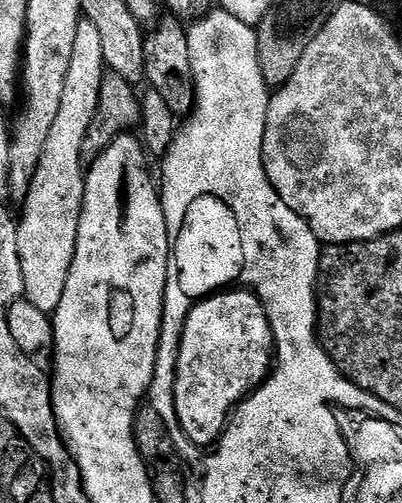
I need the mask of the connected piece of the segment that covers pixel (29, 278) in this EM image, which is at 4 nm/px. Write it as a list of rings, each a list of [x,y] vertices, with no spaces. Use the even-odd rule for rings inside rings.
[[[82,20],[78,24],[78,36],[74,36],[74,57],[70,59],[70,72],[66,72],[66,88],[62,91],[62,104],[58,107],[58,116],[50,127],[46,148],[42,148],[38,172],[34,172],[30,192],[24,197],[22,203],[24,211],[18,214],[16,227],[18,256],[22,260],[24,298],[30,304],[34,304],[34,308],[38,308],[38,312],[46,312],[49,315],[56,311],[58,304],[62,304],[62,292],[66,292],[66,280],[70,276],[70,268],[74,260],[80,213],[84,211],[84,180],[86,177],[86,164],[80,158],[80,149],[82,140],[86,140],[90,120],[94,120],[94,112],[98,108],[105,73],[102,39],[98,28],[92,22]]]

